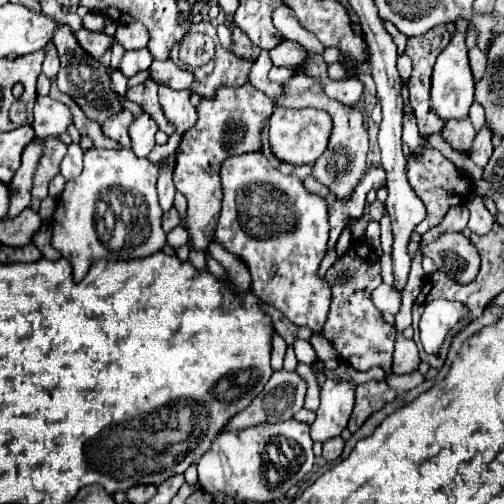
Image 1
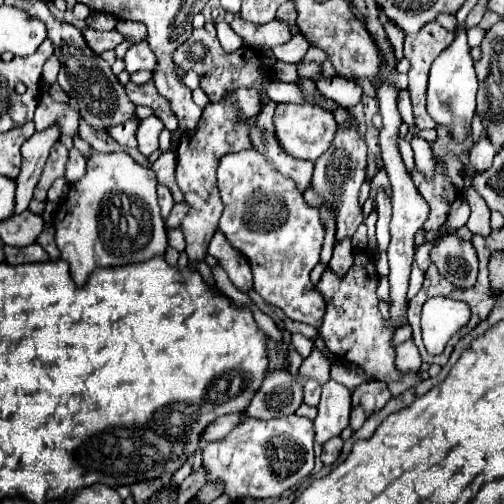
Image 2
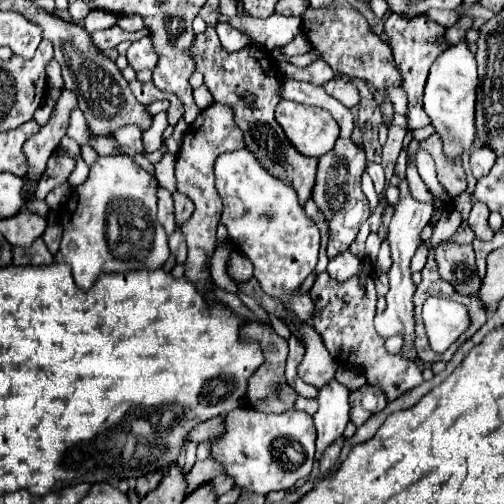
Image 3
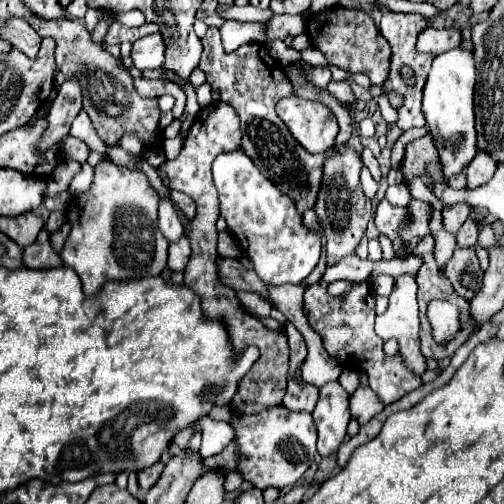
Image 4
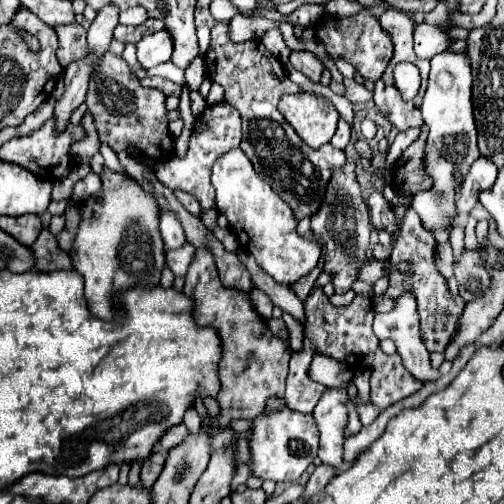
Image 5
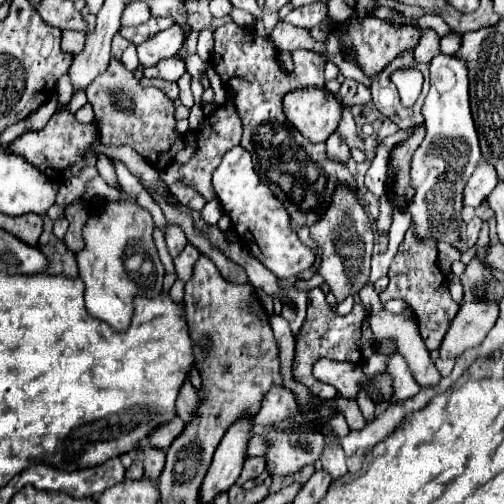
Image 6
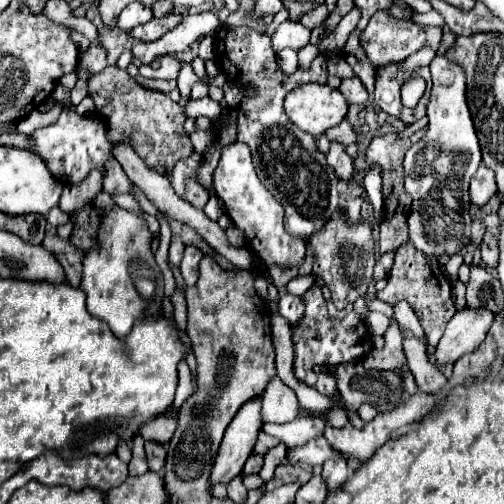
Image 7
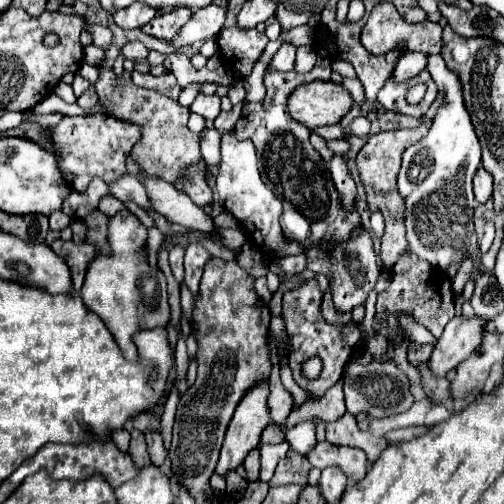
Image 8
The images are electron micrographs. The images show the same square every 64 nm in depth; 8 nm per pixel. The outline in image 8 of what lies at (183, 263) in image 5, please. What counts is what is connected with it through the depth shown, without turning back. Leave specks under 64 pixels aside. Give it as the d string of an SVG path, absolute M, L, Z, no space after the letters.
M190 244L190 248L186 250L186 256L184 256L184 270L186 270L186 286L190 288L190 292L194 296L198 296L198 286L200 286L200 278L202 278L202 270L206 266L206 262L210 260L210 252L202 246L202 244Z

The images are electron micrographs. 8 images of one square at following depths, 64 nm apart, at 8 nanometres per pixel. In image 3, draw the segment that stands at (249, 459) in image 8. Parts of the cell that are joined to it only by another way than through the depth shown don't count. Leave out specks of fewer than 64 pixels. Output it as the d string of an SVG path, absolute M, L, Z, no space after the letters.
M222 474L222 476L216 476L216 478L212 480L212 486L214 486L214 493L222 496L222 494L234 488L234 480L228 478L228 474Z

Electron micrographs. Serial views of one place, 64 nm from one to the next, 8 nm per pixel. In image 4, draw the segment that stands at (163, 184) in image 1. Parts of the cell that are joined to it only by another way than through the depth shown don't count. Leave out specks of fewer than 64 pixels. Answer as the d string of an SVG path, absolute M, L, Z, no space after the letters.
M160 200L160 210L158 210L158 226L160 226L160 232L164 234L164 238L172 244L172 242L178 242L182 238L182 224L178 220L178 214L174 210L174 206L168 202L168 200Z

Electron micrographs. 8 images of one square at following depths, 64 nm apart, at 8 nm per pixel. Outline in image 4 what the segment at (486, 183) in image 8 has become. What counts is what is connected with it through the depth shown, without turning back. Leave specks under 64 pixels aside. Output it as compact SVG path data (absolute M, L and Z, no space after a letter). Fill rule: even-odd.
M480 152L472 164L468 164L466 168L466 190L474 190L482 184L486 184L488 180L492 180L492 174L496 172L496 160L492 160L492 156ZM454 204L454 206L444 208L444 212L442 212L444 228L448 232L456 232L464 224L464 220L470 216L470 210L472 210L470 204Z

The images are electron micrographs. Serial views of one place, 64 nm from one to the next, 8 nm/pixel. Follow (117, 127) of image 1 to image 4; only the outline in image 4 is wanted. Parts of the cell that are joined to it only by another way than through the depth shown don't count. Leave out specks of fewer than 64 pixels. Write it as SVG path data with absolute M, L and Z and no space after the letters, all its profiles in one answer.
M124 136L124 138L120 140L120 146L122 146L128 154L132 154L132 156L140 156L140 154L142 154L142 144L140 144L140 140L136 140L136 136Z

